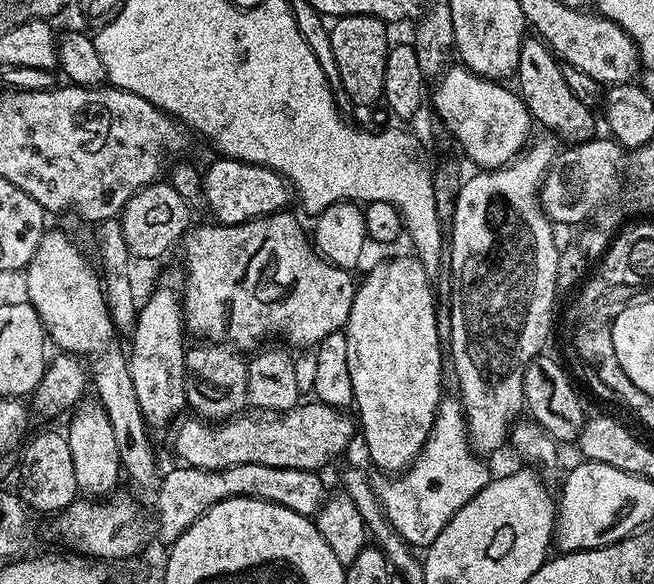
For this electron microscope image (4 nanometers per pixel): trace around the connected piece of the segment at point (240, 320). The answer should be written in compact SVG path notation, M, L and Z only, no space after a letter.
M288 210L275 212L269 216L259 216L257 220L247 220L241 224L207 222L208 224L202 225L201 228L193 227L183 237L184 268L188 271L188 277L184 280L184 288L182 287L182 303L184 305L184 326L191 335L193 332L194 335L200 336L196 338L201 341L227 344L237 350L245 350L244 348L256 350L265 342L271 341L268 340L271 336L281 336L285 340L281 341L293 349L308 348L308 350L312 350L322 342L322 338L326 338L326 334L334 334L347 325L350 318L350 306L354 306L354 294L358 287L357 281L355 279L352 281L353 273L349 269L339 268L336 264L324 259L314 247L309 233L307 231L304 233L303 226L290 213L291 211Z

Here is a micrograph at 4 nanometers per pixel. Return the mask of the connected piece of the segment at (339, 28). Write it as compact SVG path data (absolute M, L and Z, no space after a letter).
M341 16L331 25L330 46L342 78L342 85L356 106L379 101L384 94L386 58L390 47L389 25L373 16Z

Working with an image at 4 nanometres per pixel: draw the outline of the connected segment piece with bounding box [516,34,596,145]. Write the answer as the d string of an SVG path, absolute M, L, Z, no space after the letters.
M527 35L522 46L519 48L519 62L516 67L516 79L518 78L518 91L522 96L528 112L531 113L533 121L540 127L544 126L544 130L555 134L563 143L580 144L582 141L590 140L595 137L594 132L594 116L593 109L582 104L574 96L574 92L570 90L566 80L562 77L562 66L559 59L552 52L551 48L535 35Z

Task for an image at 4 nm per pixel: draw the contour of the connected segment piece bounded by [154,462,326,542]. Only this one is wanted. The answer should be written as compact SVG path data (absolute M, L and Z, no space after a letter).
M246 462L222 470L175 467L163 473L154 492L156 495L156 532L165 542L177 540L195 520L202 518L202 514L206 514L206 510L210 510L218 502L235 496L245 496L255 500L265 500L278 506L286 506L286 510L294 510L309 518L315 517L316 513L324 507L326 499L324 480L320 477L323 475L319 471L262 466L256 462Z

